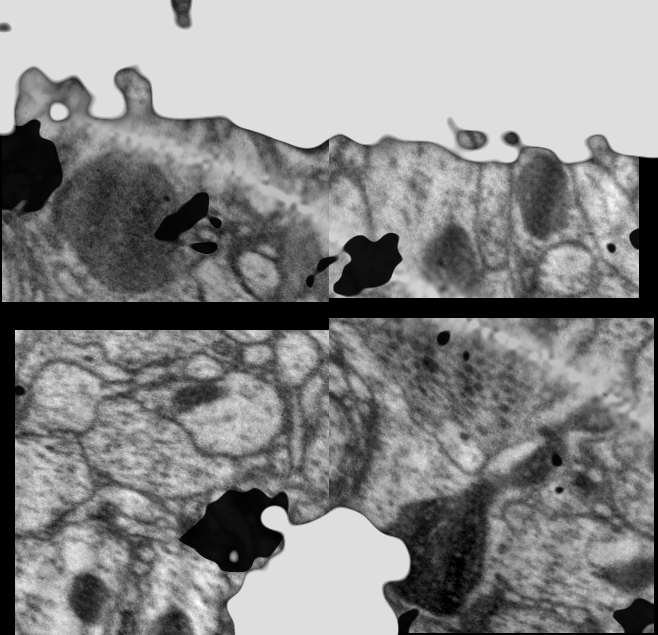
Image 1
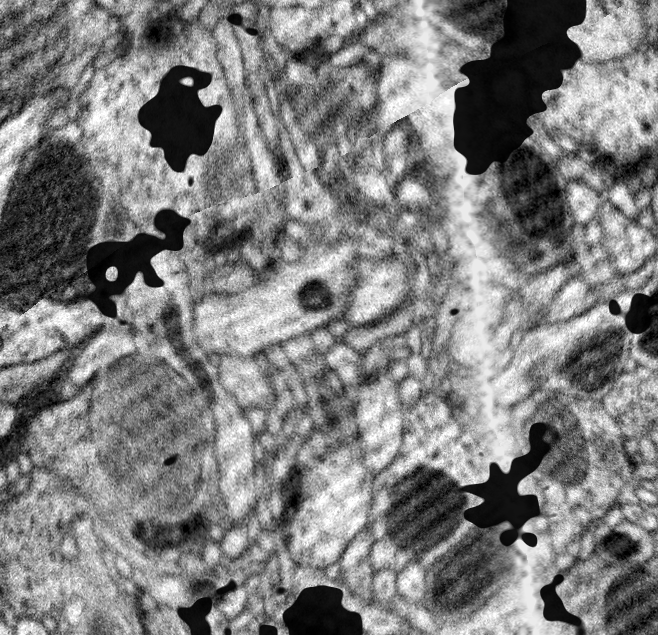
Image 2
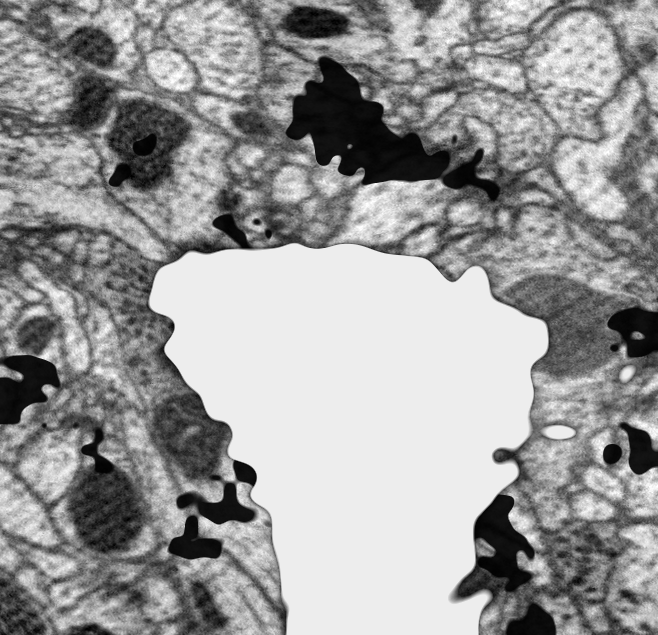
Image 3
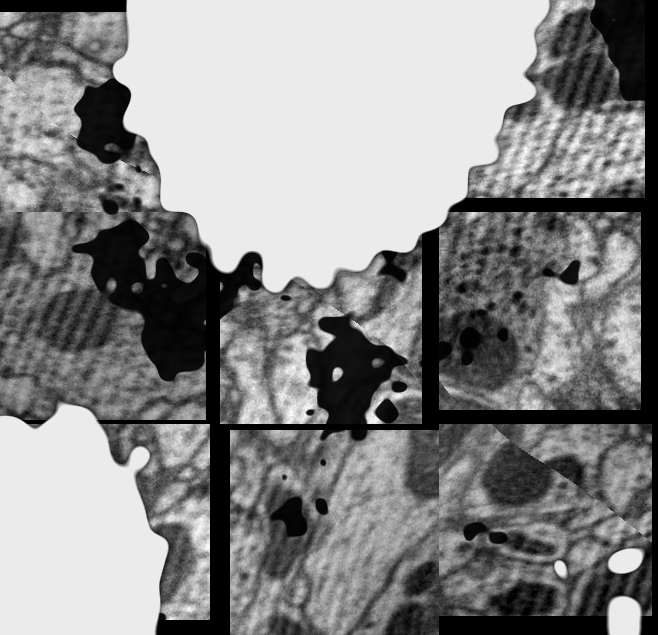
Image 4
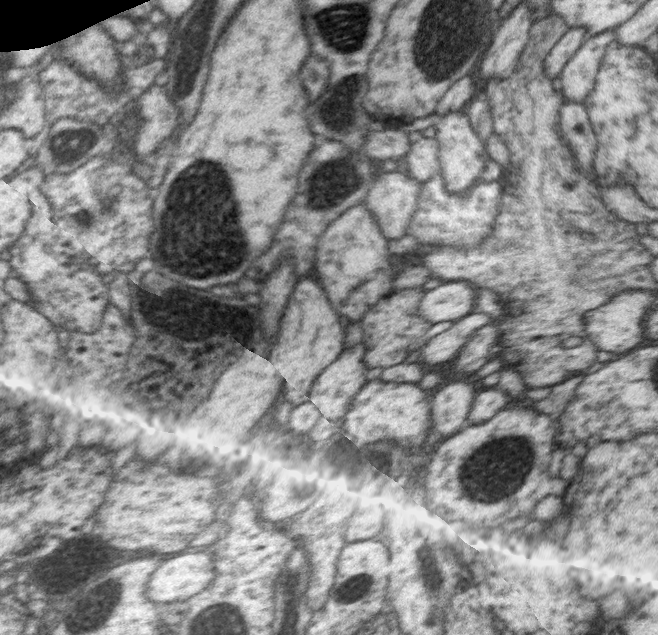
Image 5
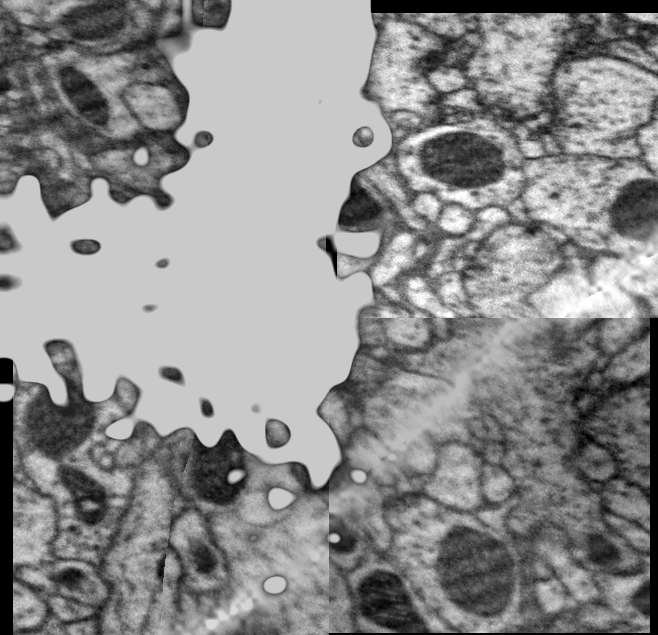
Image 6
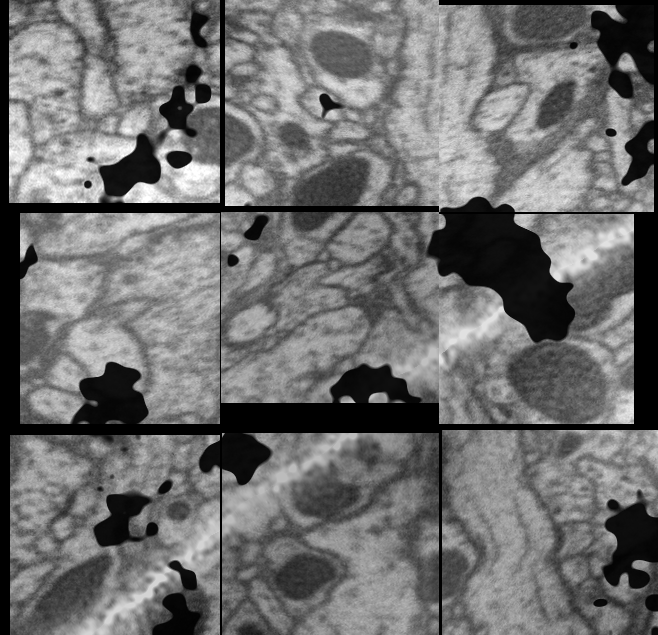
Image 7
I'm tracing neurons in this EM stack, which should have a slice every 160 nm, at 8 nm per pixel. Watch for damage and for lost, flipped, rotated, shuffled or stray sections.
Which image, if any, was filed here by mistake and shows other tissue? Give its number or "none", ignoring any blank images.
2

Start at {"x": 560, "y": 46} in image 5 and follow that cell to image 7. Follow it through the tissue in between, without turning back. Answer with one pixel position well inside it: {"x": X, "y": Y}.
{"x": 19, "y": 588}

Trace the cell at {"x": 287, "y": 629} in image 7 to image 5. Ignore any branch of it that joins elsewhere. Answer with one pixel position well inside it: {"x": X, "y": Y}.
{"x": 392, "y": 143}

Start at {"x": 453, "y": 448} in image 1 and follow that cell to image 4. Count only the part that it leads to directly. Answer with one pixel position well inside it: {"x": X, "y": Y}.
{"x": 602, "y": 157}

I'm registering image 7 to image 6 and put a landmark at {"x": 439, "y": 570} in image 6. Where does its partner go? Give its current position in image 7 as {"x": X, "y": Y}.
{"x": 206, "y": 607}

